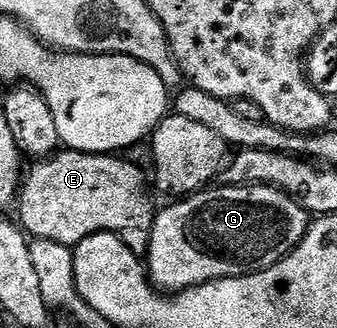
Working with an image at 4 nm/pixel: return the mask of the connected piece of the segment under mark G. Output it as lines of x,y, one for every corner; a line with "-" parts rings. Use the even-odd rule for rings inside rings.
217,185
217,190
205,188
195,194
181,197
173,206
161,209
155,220
152,221
152,235
149,238
148,253
146,255
146,274
153,286
161,292
179,292
190,290
194,286
201,286
207,282
213,282
219,278
241,278
244,274
254,274
265,266
273,266
275,262
283,262
295,251
298,243
304,238
310,225
310,216
302,207
294,201
284,190
273,186
225,186

